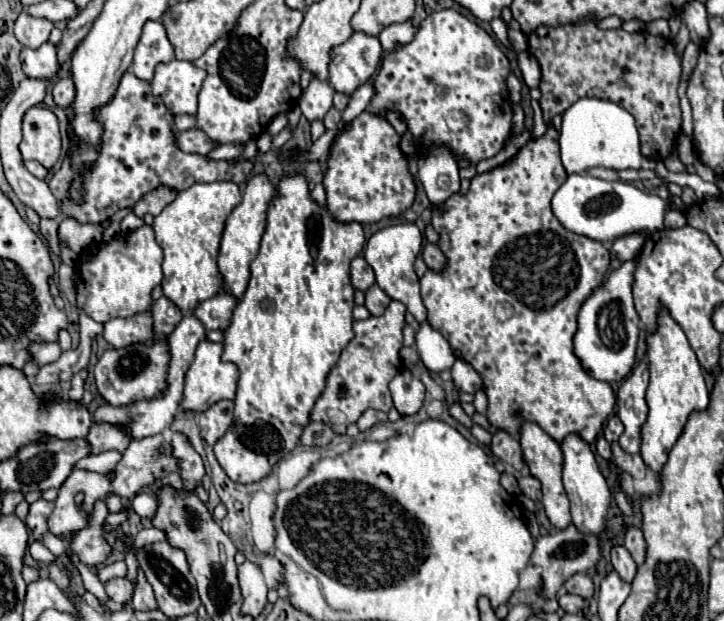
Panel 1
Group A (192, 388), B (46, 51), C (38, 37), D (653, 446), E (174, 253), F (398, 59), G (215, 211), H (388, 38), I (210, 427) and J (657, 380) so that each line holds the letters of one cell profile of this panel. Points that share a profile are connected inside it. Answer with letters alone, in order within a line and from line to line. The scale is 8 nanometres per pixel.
A
B
C
D J
E G
F
H
I

